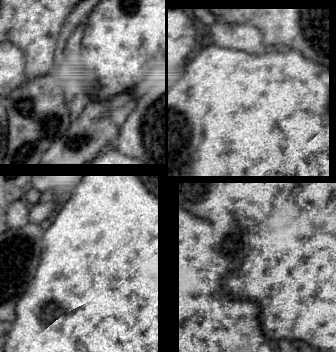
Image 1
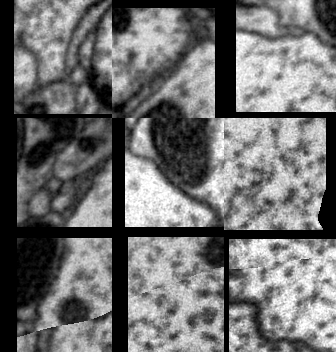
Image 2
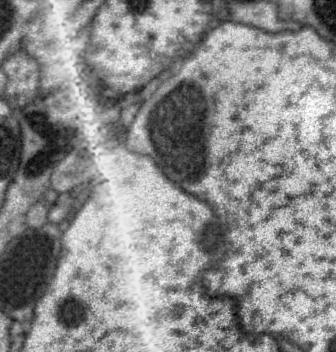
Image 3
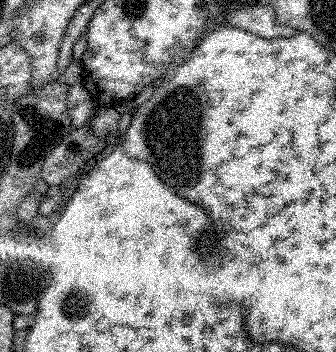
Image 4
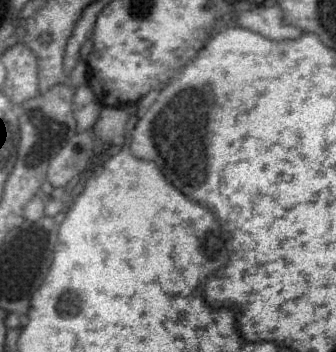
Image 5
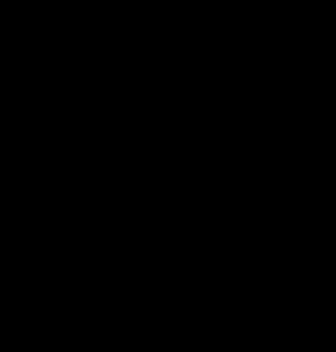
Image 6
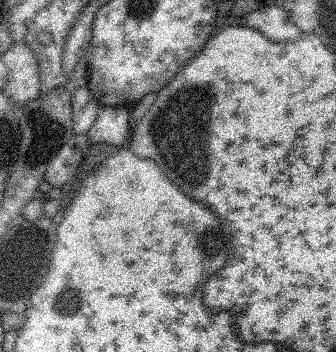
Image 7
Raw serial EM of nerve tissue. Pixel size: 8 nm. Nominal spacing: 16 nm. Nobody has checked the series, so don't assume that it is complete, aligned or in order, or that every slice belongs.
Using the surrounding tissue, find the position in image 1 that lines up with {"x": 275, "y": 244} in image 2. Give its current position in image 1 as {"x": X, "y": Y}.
{"x": 300, "y": 235}

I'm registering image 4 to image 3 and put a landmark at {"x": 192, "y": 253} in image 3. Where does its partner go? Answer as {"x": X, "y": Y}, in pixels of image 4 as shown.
{"x": 187, "y": 262}

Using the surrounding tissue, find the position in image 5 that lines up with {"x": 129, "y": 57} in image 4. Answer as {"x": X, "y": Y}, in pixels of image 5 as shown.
{"x": 135, "y": 58}

